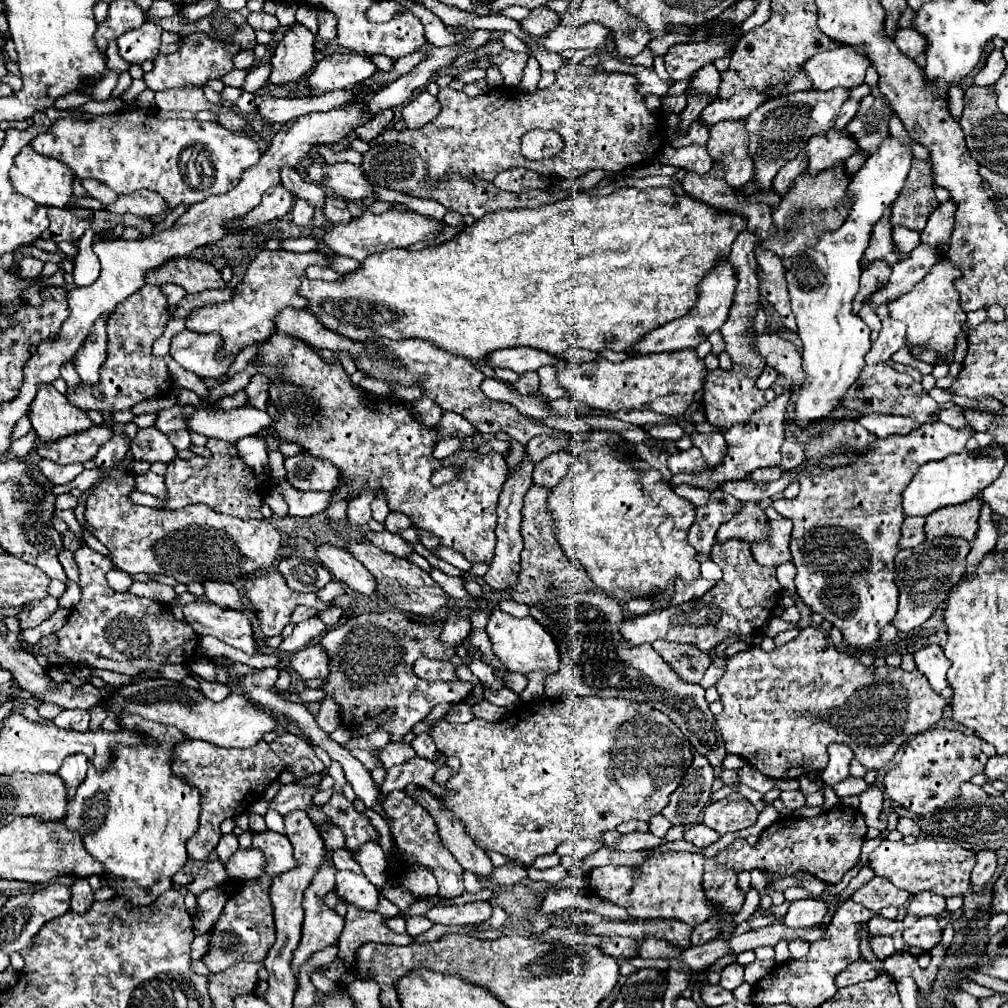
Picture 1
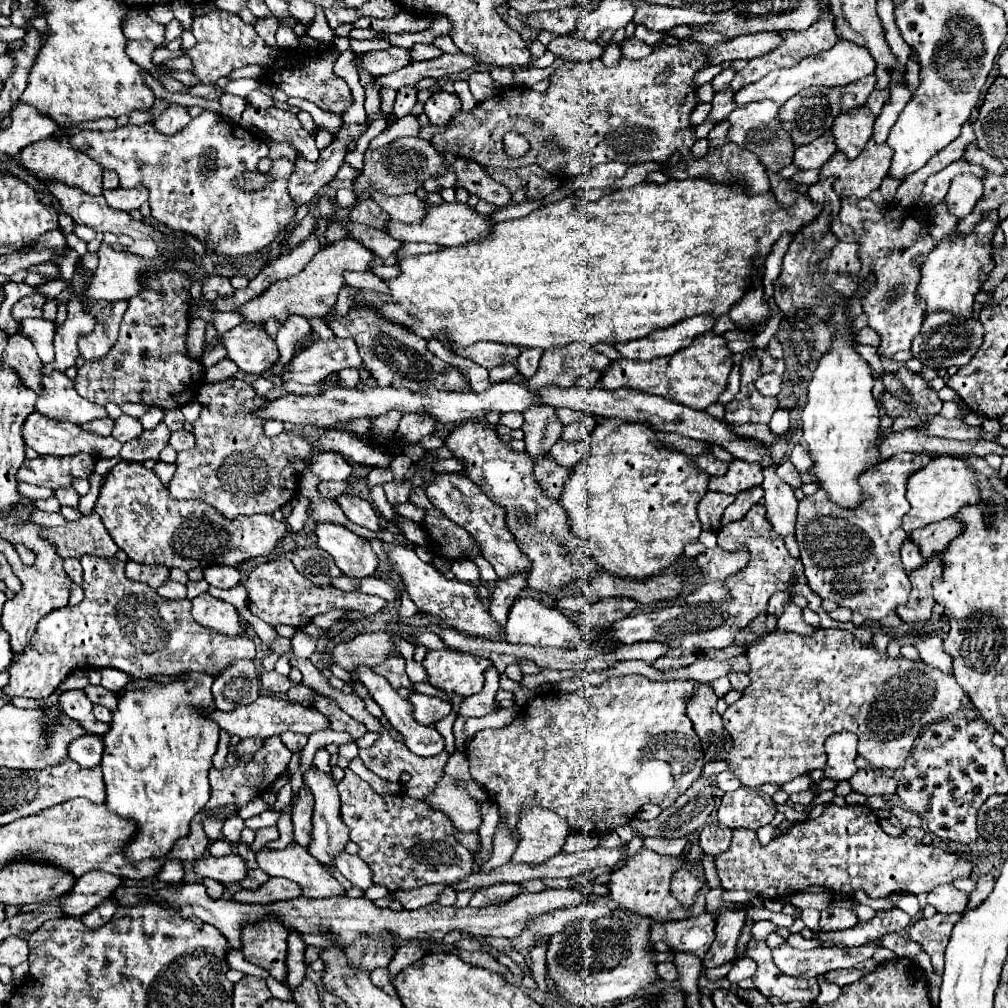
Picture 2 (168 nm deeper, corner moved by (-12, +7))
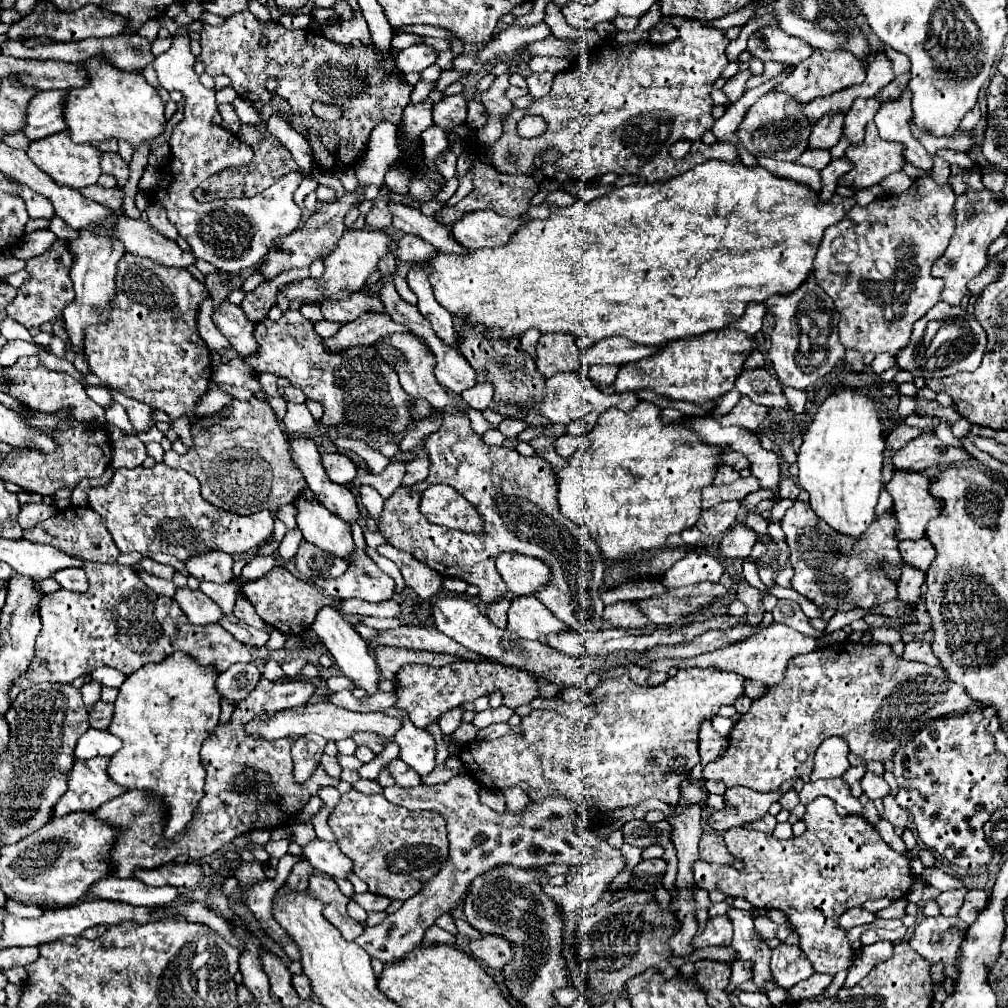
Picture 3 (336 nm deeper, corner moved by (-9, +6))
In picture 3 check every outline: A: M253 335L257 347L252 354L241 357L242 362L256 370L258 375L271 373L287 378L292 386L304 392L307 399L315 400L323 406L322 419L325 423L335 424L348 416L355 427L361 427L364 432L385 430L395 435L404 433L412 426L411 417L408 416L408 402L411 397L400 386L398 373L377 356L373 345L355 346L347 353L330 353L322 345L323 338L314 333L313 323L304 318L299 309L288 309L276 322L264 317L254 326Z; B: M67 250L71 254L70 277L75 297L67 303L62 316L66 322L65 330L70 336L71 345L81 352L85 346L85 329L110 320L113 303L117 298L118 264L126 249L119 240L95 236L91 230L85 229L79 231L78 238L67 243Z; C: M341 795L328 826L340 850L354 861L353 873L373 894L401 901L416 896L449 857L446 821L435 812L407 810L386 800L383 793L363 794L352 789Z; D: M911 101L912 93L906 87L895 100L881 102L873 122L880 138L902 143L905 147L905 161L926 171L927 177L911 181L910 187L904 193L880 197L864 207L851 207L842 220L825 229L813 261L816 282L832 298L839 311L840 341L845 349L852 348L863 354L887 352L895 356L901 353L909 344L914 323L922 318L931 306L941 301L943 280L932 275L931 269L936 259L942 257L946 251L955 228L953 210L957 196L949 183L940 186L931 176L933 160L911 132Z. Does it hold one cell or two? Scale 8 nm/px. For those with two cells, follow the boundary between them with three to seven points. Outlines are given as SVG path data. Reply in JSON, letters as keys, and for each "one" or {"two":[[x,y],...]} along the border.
{"A":"one","B":"one","C":"one","D":"one"}

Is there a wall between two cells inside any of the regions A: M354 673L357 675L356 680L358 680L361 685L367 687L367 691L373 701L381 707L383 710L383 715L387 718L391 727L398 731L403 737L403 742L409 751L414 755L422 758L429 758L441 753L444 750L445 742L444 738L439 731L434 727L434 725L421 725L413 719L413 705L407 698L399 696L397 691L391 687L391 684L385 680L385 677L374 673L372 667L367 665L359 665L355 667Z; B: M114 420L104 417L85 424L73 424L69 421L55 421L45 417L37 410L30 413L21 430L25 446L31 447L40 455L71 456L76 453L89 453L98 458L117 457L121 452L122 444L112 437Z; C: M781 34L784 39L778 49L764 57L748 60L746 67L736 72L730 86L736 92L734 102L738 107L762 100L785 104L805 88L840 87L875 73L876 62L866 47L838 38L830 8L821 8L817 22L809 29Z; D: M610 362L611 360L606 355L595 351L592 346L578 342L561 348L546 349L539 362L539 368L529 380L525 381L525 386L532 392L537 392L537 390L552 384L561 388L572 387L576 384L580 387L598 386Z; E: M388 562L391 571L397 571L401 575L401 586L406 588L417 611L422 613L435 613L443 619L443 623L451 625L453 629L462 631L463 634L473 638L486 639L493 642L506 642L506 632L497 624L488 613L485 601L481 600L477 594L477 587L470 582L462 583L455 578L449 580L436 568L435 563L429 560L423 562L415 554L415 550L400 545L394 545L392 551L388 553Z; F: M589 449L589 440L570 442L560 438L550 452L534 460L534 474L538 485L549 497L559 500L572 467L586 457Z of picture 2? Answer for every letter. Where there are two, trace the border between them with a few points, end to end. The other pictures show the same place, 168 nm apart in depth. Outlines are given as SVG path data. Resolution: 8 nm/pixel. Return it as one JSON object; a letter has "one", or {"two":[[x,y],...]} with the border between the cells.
{"A":"one","B":{"two":[[77,426],[101,436],[110,435]]},"C":{"two":[[838,38],[826,50],[805,56],[796,65],[772,70],[735,91]]},"D":{"two":[[603,372],[591,369],[582,374],[575,381],[576,383]]},"E":"one","F":{"two":[[550,452],[549,454],[559,464],[571,468]]}}

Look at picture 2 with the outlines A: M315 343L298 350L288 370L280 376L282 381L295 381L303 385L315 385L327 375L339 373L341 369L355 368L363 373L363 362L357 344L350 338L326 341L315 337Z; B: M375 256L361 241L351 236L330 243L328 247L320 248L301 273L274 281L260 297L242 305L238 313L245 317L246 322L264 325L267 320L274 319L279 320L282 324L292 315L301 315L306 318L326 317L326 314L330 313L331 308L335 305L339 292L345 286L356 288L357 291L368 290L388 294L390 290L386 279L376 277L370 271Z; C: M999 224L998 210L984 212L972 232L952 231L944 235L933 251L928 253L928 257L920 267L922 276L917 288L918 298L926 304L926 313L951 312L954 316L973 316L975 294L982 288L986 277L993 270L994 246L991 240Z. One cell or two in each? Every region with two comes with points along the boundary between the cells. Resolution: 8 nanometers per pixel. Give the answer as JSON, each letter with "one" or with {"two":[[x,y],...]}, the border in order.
{"A":"one","B":{"two":[[369,270],[346,270],[342,274],[346,285]]},"C":"one"}

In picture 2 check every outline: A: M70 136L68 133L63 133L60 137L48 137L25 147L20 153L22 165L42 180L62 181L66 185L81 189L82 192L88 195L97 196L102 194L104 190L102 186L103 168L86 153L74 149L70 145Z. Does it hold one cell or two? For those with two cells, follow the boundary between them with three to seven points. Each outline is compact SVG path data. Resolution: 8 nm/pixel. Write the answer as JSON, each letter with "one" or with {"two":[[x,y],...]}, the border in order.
{"A":"one"}

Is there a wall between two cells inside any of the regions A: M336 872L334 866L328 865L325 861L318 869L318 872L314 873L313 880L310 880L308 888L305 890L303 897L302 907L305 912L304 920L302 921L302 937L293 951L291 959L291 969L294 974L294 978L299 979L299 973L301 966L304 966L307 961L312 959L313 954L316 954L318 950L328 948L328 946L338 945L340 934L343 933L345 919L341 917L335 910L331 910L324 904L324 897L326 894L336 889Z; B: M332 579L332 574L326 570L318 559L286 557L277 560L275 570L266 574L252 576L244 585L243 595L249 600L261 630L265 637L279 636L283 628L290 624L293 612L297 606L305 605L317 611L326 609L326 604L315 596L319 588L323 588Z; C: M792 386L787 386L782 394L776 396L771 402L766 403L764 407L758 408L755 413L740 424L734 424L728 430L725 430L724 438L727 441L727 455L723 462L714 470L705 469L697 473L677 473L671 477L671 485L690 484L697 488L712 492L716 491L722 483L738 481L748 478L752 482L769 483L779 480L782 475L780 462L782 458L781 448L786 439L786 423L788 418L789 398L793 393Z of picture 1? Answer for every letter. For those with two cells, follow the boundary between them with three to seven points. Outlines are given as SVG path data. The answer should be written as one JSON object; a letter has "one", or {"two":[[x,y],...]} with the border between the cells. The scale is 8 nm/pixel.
{"A":"one","B":{"two":[[275,570],[292,589],[314,593]]},"C":{"two":[[779,467],[758,467],[747,477]]}}

